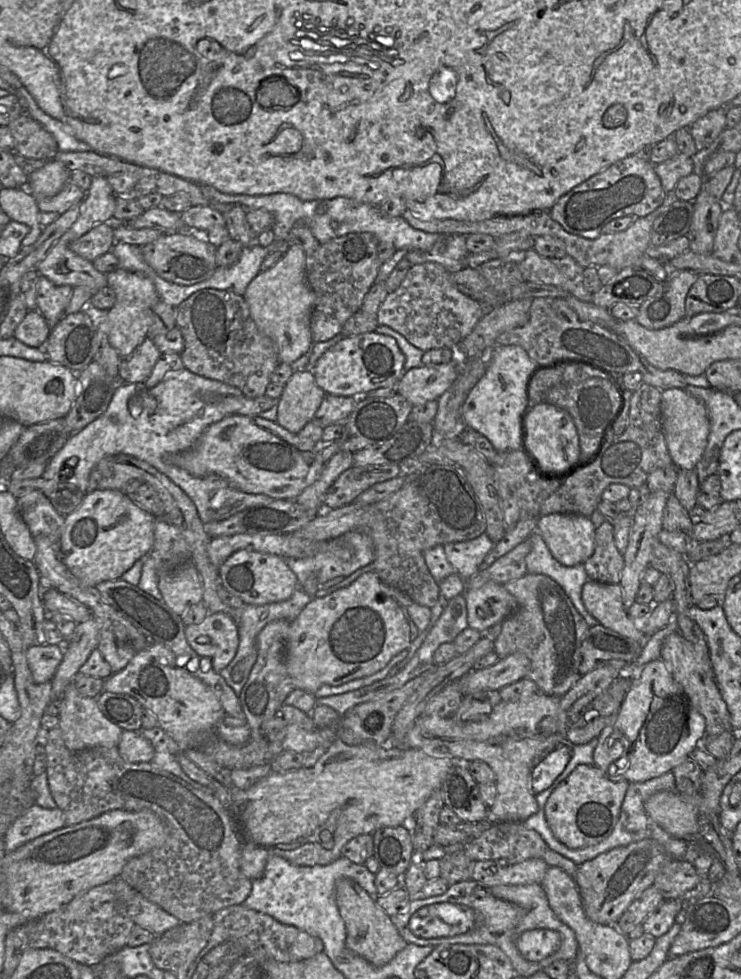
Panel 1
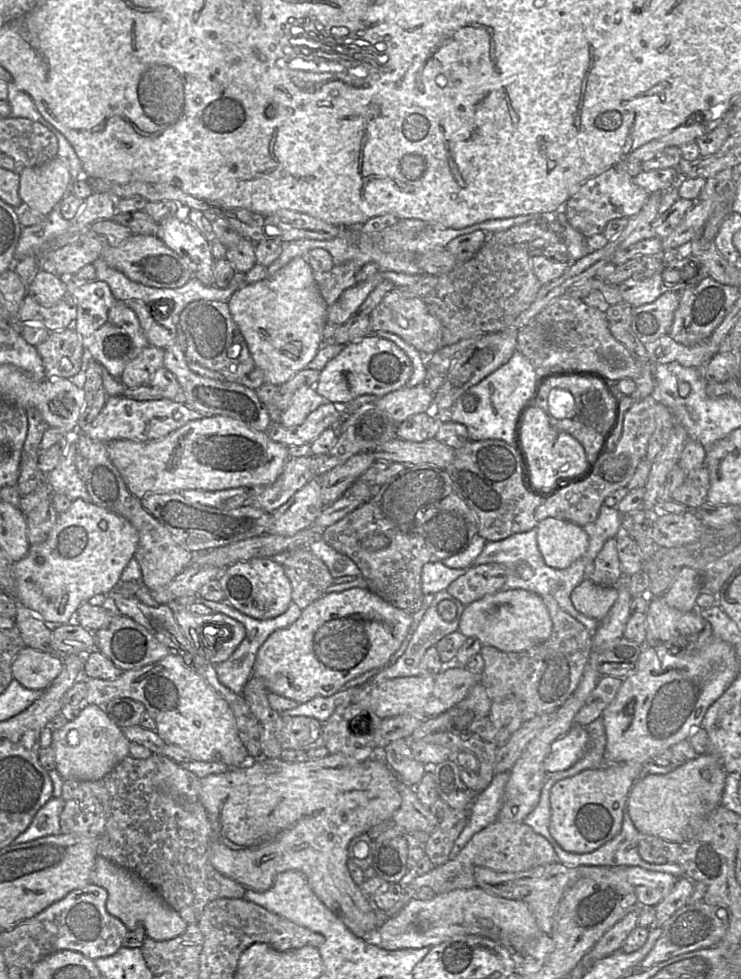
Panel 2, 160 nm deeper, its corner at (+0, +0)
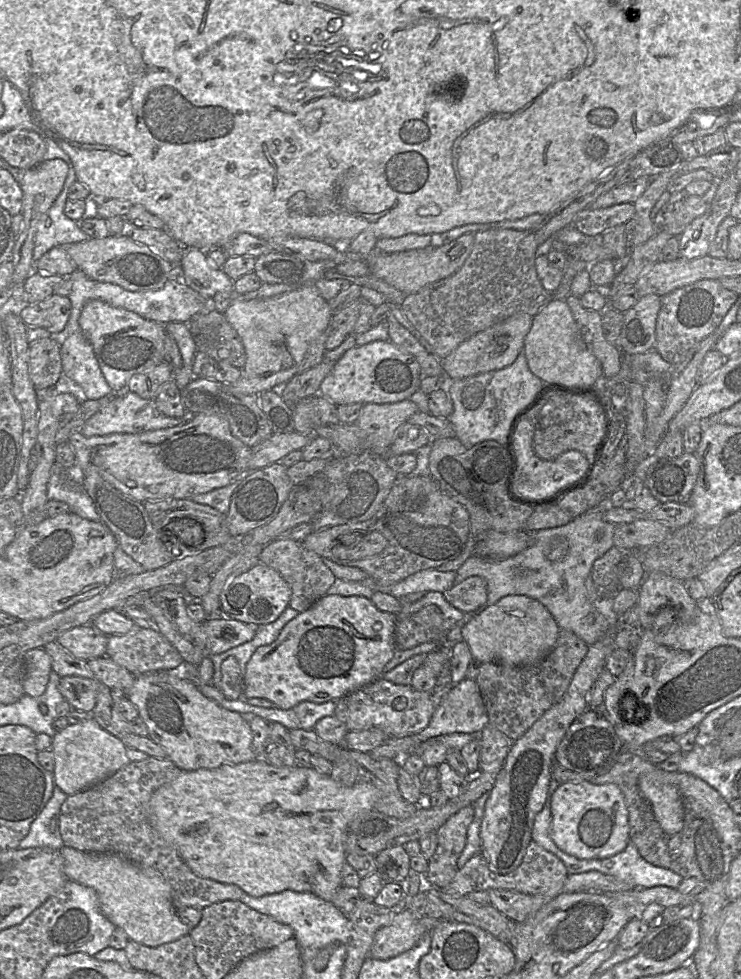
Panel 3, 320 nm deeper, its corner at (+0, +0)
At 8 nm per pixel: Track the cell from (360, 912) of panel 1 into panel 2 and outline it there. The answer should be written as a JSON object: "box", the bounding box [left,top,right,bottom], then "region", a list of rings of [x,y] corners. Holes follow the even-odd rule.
{"box":[200,754,401,939],"region":[[[330,754],[322,759],[307,760],[305,762],[284,762],[279,758],[259,758],[249,761],[238,768],[229,769],[225,773],[211,774],[200,779],[200,800],[205,807],[212,826],[212,840],[209,846],[209,861],[222,875],[242,884],[247,890],[258,892],[268,890],[274,883],[278,874],[286,871],[301,873],[315,896],[358,938],[374,939],[378,929],[377,910],[372,902],[367,900],[360,891],[359,886],[352,880],[348,867],[348,846],[350,842],[361,834],[367,833],[382,822],[390,821],[393,813],[401,805],[401,796],[398,792],[399,780],[392,770],[381,760],[371,758],[367,761],[357,761],[345,754]]]}

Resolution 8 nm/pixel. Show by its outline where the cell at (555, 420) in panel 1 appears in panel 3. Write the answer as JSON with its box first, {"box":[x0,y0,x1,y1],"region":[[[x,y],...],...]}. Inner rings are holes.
{"box":[513,418,589,499],"region":[[[524,418],[518,425],[513,446],[517,459],[516,472],[513,479],[513,489],[520,496],[529,499],[551,498],[561,491],[579,483],[588,468],[589,461],[578,450],[569,450],[555,460],[543,460],[533,450],[534,426],[528,418]]]}

